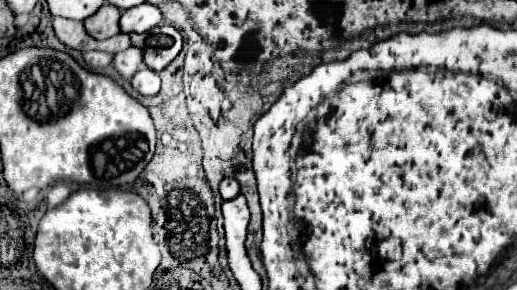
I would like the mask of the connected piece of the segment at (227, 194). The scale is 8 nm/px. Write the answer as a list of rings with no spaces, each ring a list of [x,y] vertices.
[[[222,179],[220,183],[222,199],[234,199],[240,195],[240,183],[236,179]]]

